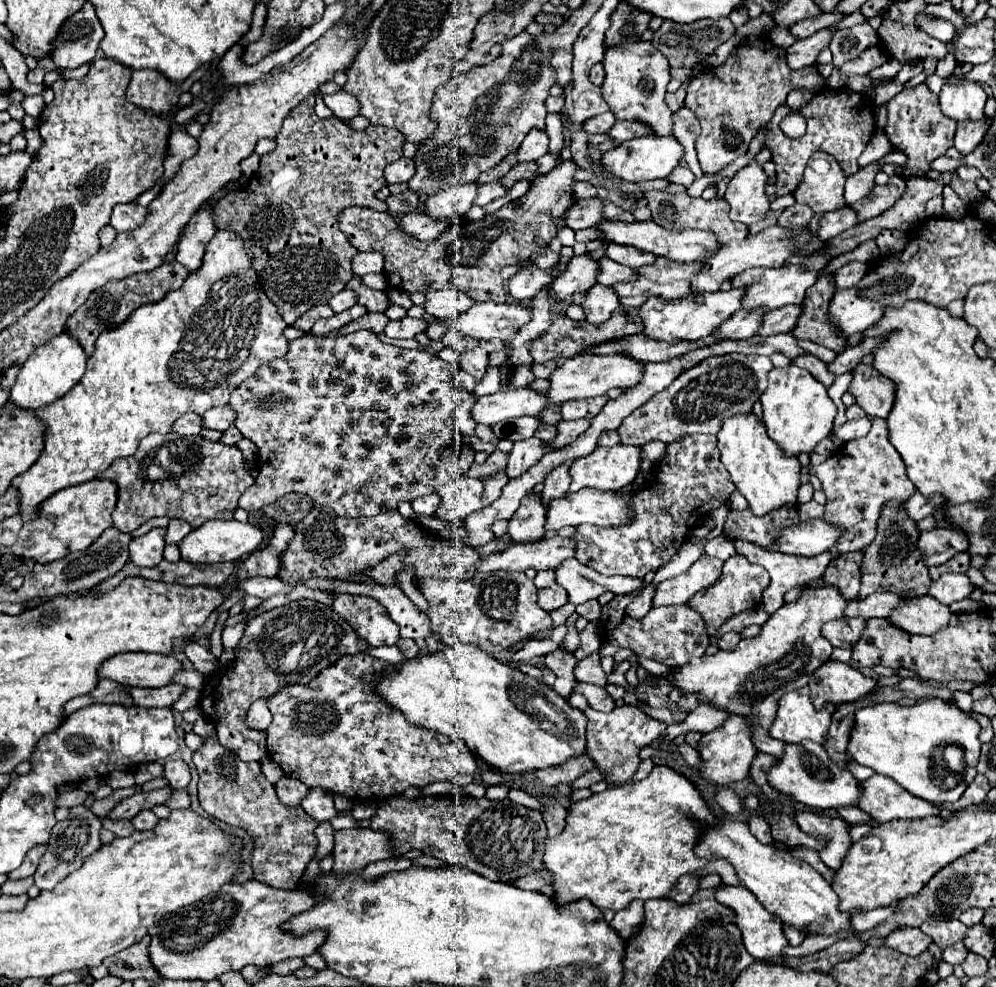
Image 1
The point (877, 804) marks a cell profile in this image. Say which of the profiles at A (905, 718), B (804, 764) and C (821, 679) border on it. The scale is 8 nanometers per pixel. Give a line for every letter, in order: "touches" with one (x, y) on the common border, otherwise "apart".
A: touches (906, 789)
B: touches (860, 793)
C: apart

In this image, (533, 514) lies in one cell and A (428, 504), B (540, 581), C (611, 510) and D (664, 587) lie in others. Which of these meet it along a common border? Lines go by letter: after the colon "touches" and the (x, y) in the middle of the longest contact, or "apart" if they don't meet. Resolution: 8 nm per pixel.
A: apart
B: apart
C: touches (543, 521)
D: apart

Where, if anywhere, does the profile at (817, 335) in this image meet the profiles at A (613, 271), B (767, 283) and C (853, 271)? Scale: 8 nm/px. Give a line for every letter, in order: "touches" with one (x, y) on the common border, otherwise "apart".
A: apart
B: touches (806, 290)
C: touches (834, 281)

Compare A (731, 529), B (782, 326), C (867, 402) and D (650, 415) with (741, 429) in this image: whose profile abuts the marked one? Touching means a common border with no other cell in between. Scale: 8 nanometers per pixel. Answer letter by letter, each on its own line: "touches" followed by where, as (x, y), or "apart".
A: touches (770, 511)
B: apart
C: apart
D: touches (731, 416)

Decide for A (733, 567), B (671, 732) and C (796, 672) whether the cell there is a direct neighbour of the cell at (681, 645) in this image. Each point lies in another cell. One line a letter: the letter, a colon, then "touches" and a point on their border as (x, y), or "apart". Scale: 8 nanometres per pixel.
A: touches (702, 619)
B: apart
C: touches (687, 660)

